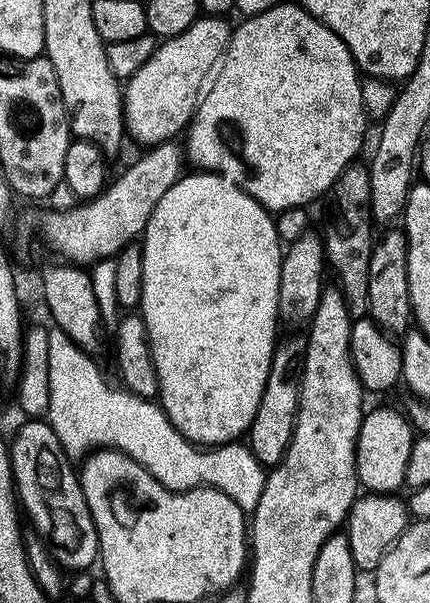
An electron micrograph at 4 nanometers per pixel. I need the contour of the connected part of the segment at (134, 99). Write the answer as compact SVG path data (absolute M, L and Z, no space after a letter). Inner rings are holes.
M199 16L192 23L190 29L184 30L182 34L173 35L171 38L163 40L157 46L149 61L146 61L146 64L138 69L138 73L134 77L125 82L122 93L122 106L124 109L125 130L131 140L133 138L142 143L144 147L156 146L173 140L176 134L179 132L181 134L187 128L195 114L209 75L227 50L232 27L226 21L221 16Z

